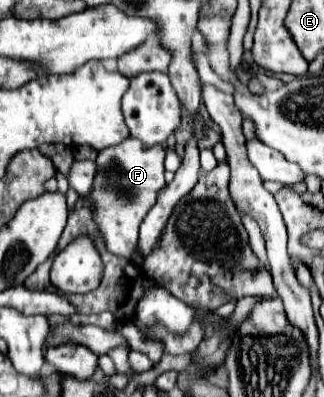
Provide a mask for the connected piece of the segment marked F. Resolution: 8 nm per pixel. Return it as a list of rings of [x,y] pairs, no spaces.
[[[126,139],[120,145],[106,147],[98,153],[98,173],[88,195],[94,201],[94,219],[98,221],[106,245],[114,255],[132,259],[138,243],[138,227],[146,213],[156,201],[158,189],[164,185],[164,147],[152,145],[146,147],[138,139]]]

